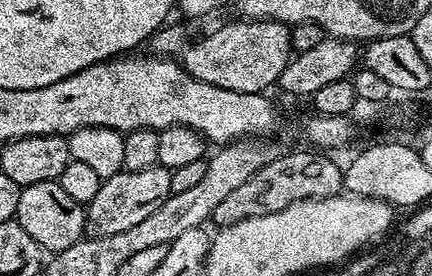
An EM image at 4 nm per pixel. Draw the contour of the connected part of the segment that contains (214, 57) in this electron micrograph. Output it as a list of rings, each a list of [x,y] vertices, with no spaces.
[[[235,21],[218,27],[197,42],[195,39],[182,55],[184,69],[198,80],[218,88],[230,88],[230,92],[258,94],[267,91],[267,86],[275,87],[294,54],[293,31],[283,22]]]

